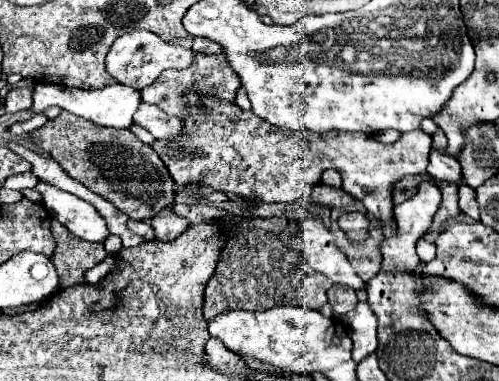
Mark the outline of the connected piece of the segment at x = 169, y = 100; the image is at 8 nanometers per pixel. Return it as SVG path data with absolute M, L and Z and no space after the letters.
M196 53L194 61L192 61L192 65L188 69L184 69L184 71L166 69L152 85L144 87L140 91L140 95L142 95L144 103L152 103L158 109L162 109L164 113L174 115L178 119L184 119L184 117L190 117L190 113L192 113L192 107L188 107L188 101L186 101L188 91L196 91L200 97L206 95L206 97L216 97L220 101L234 103L238 87L240 87L240 77L230 69L224 53L218 53L218 55Z

